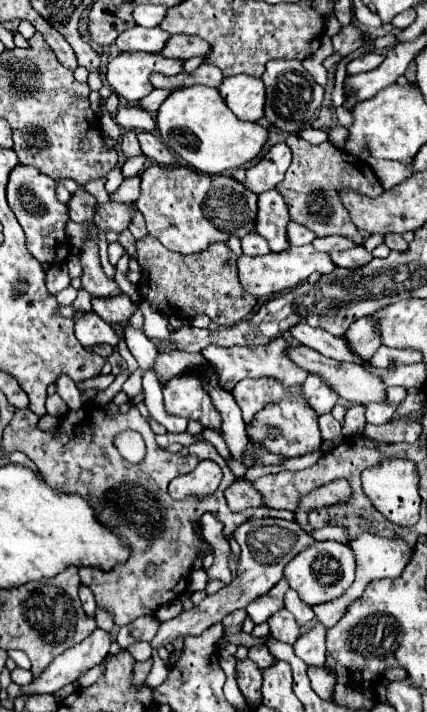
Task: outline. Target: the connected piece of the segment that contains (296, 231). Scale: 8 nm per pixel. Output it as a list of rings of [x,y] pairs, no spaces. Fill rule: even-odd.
[[[291,221],[287,225],[287,231],[289,231],[289,245],[309,245],[313,243],[313,239],[317,237],[315,233],[311,233],[305,225],[299,225],[295,221]]]

